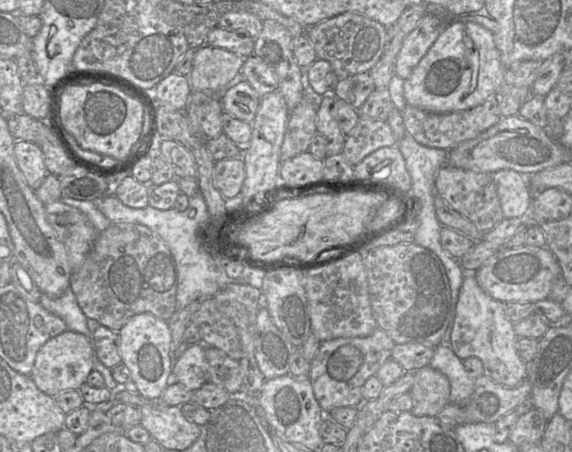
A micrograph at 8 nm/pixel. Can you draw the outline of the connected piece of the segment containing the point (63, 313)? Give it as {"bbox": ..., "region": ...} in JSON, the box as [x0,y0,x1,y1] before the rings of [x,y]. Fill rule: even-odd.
{"bbox":[39,287,94,350],"region":[[[70,287],[59,298],[50,298],[45,294],[41,294],[39,303],[47,311],[61,318],[65,322],[67,330],[87,336],[94,350],[93,336],[87,327],[87,317],[80,309]]]}

